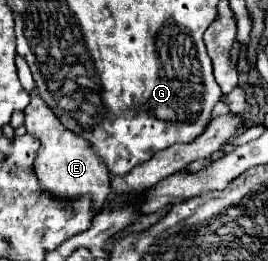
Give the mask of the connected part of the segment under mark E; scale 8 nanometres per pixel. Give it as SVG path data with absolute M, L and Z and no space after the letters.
M32 91L30 97L30 105L24 109L24 125L30 135L36 135L40 139L40 149L34 159L34 171L40 185L62 199L76 199L84 193L92 193L94 205L106 203L110 195L110 173L106 171L102 159L98 159L94 151L90 151L90 143L86 143L86 139L74 135L72 131L62 127L62 123L58 123L58 117L50 111L50 107L36 91Z

